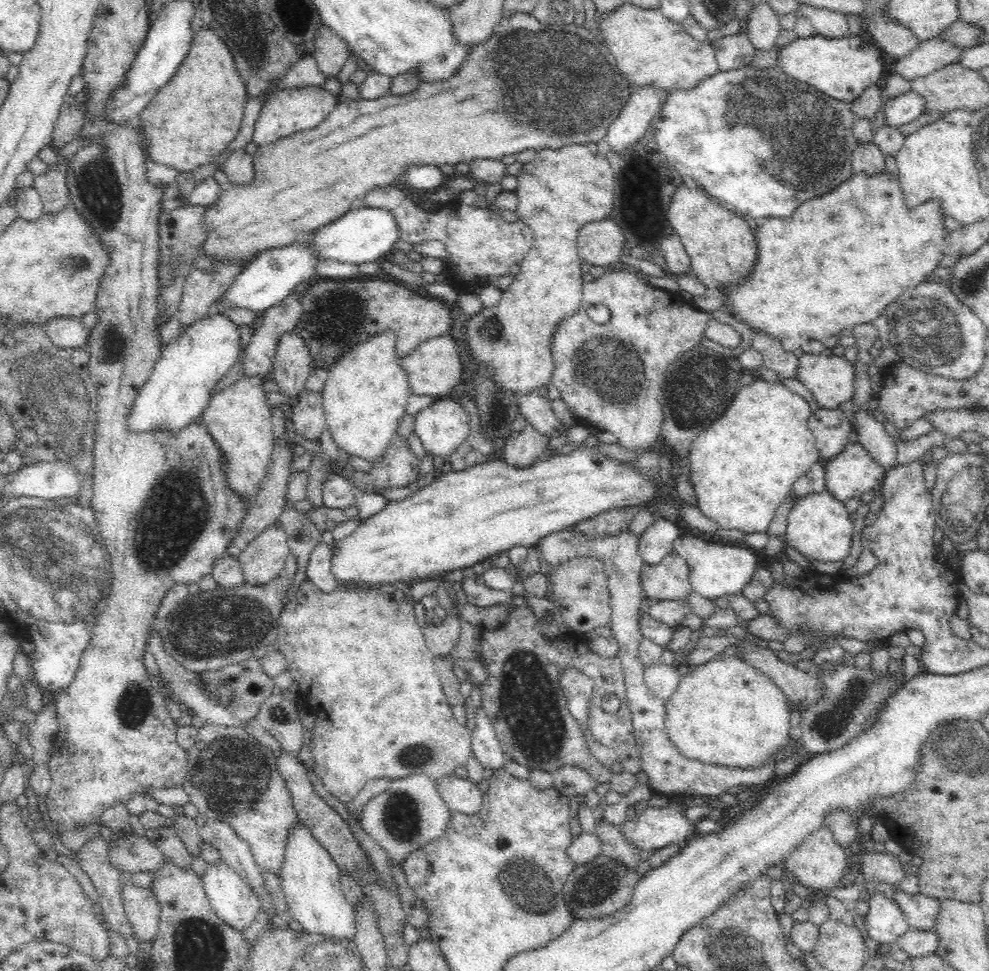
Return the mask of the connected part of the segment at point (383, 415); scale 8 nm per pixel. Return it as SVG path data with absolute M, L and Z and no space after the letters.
M386 329L368 335L365 341L358 341L349 351L342 353L323 374L325 385L321 402L325 425L345 457L347 454L356 455L370 463L376 462L386 454L386 448L390 448L390 442L398 434L399 421L406 414L411 389L394 348L394 331Z

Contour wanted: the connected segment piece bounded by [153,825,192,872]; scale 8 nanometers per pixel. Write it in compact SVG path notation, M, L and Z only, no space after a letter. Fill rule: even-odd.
M162 825L153 829L153 831L156 834L153 843L165 854L166 858L179 868L192 872L192 855L181 841L176 829L173 826Z

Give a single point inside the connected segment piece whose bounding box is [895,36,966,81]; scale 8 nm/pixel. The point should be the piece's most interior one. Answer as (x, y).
(929, 56)

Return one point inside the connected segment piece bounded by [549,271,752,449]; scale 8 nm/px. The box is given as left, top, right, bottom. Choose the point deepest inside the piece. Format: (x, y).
(612, 375)

